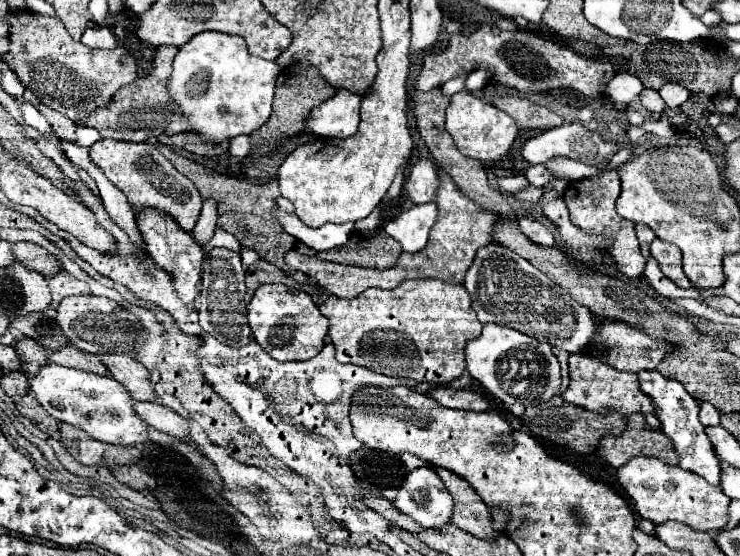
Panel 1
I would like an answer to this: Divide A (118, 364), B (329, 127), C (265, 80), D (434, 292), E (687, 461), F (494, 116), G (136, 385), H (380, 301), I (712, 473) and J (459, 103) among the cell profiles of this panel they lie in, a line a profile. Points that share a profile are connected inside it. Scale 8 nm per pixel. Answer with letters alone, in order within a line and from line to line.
A G
B
C
D H
E I
F J

